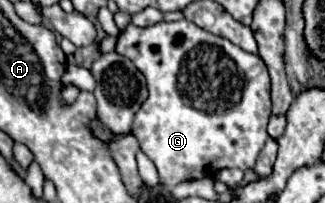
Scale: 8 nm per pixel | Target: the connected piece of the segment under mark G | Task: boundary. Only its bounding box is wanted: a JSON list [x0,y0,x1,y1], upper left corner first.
[114,19,272,187]

